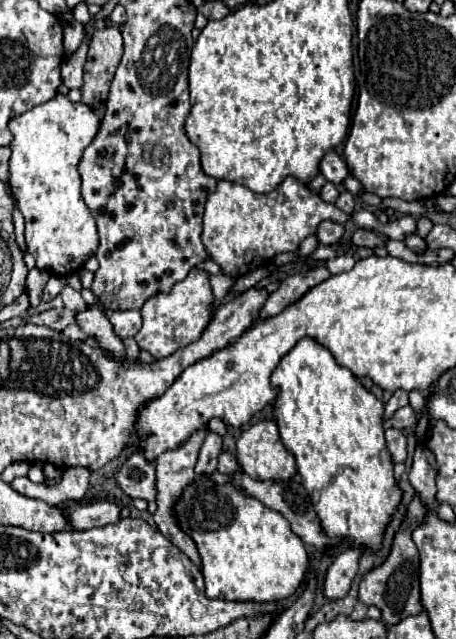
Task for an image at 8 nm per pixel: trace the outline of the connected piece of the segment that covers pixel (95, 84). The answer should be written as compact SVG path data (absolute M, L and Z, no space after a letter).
M118 27L96 29L88 51L88 61L84 65L84 85L80 89L84 105L96 111L106 103L120 57L122 57L120 29Z

